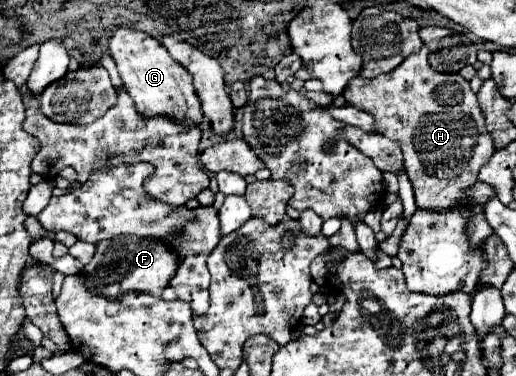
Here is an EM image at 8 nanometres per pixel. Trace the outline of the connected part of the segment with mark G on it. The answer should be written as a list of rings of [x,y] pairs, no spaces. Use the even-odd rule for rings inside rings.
[[[120,25],[108,39],[108,53],[114,59],[118,73],[140,115],[172,115],[176,119],[188,119],[186,123],[190,125],[202,123],[202,109],[192,87],[192,75],[188,75],[188,71],[168,55],[158,39],[130,25]]]

